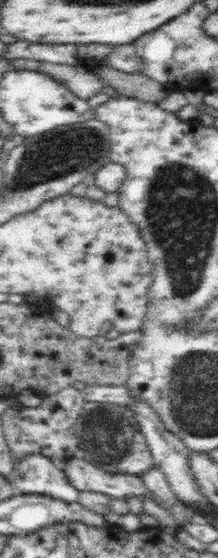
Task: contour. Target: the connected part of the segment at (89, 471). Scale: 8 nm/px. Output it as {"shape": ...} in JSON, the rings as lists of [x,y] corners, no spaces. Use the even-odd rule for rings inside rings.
{"shape":[[[69,458],[60,464],[65,477],[80,492],[102,493],[110,496],[114,501],[133,495],[142,499],[150,498],[141,475],[107,472],[84,458]]]}

